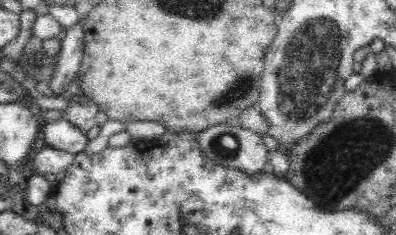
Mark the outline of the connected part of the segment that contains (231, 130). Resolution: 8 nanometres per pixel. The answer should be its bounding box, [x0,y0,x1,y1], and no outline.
[195,124,269,176]

